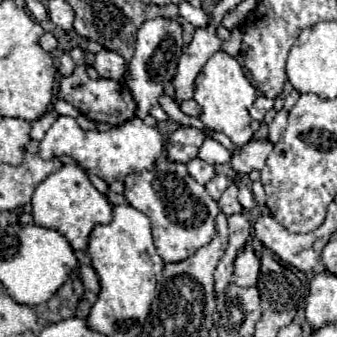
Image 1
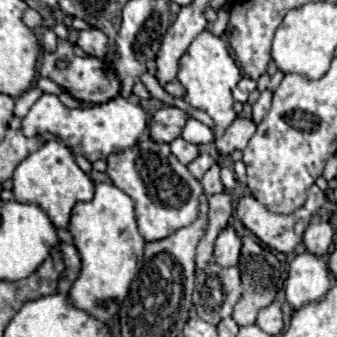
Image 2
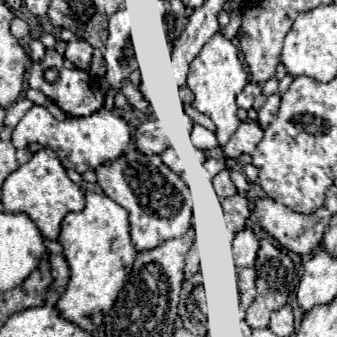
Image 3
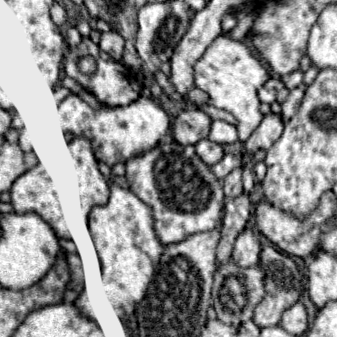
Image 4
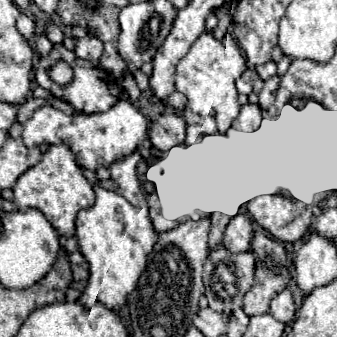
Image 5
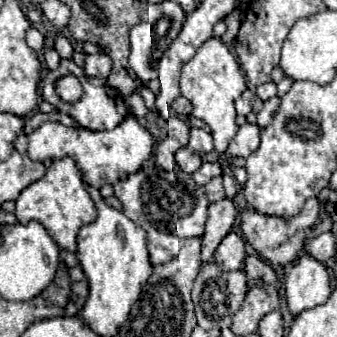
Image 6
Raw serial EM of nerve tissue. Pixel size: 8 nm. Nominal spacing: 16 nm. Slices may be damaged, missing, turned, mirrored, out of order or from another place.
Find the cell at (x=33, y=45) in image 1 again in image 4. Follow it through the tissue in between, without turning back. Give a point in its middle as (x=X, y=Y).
(x=38, y=44)

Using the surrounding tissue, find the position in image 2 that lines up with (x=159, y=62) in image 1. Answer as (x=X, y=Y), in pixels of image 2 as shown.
(x=144, y=41)

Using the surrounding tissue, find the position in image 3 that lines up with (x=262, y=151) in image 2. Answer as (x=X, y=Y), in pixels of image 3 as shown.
(x=273, y=155)

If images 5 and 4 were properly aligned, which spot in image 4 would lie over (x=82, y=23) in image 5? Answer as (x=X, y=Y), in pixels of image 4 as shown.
(x=105, y=17)

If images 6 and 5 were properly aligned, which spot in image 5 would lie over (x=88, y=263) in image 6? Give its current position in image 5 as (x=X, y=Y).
(x=88, y=247)

